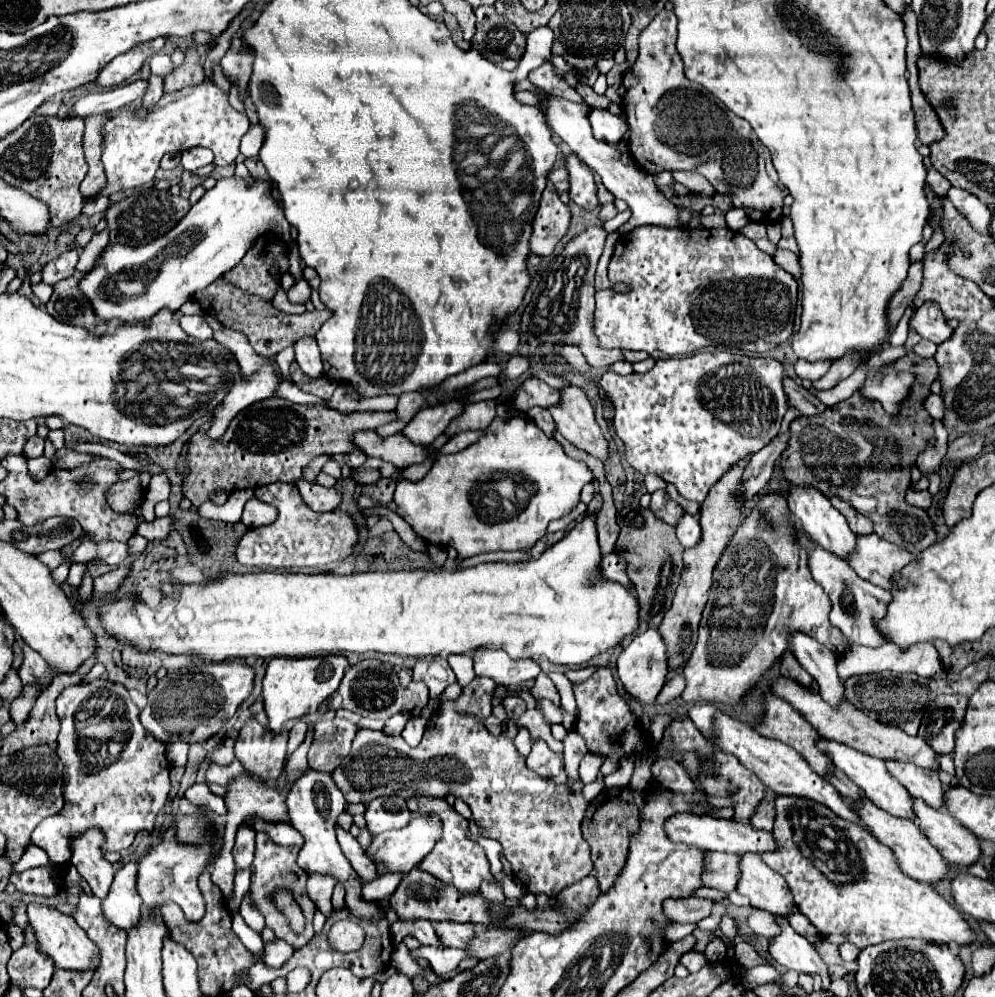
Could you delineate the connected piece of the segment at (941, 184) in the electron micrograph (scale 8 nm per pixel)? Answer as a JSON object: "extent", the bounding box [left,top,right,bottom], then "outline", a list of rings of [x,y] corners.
{"extent":[926,168,951,197],"outline":[[[934,168],[927,170],[926,183],[932,187],[938,197],[946,196],[951,187],[949,181]]]}

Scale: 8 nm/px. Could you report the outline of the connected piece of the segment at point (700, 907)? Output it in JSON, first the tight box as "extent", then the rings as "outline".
{"extent":[663,897,715,923],"outline":[[[687,897],[687,899],[667,899],[663,903],[665,915],[669,915],[675,923],[699,923],[701,919],[711,915],[715,901],[711,899],[699,899],[699,897]]]}

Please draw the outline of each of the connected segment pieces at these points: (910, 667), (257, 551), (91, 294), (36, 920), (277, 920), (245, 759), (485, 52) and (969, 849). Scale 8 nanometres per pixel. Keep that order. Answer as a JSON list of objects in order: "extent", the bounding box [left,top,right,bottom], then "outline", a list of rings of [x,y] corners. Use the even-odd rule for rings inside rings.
[{"extent":[837,643,941,679],"outline":[[[917,643],[917,647],[909,647],[909,651],[901,651],[895,645],[883,645],[877,649],[861,647],[861,645],[849,645],[841,655],[837,663],[837,671],[841,679],[849,679],[853,675],[863,673],[881,673],[881,671],[897,671],[897,673],[917,673],[919,677],[933,677],[941,669],[941,659],[933,643]]]},{"extent":[237,483,359,569],"outline":[[[269,483],[255,489],[255,499],[273,505],[277,509],[277,519],[263,527],[251,527],[245,531],[237,545],[237,561],[249,567],[269,567],[269,569],[291,569],[291,567],[315,567],[323,569],[331,563],[343,561],[355,551],[359,541],[359,529],[349,511],[327,511],[319,513],[305,505],[293,483]]]},{"extent":[79,175,291,323],"outline":[[[237,175],[219,179],[175,229],[145,247],[107,247],[99,255],[97,265],[79,285],[91,301],[97,317],[105,321],[119,319],[123,323],[135,323],[149,321],[163,307],[177,311],[197,291],[231,271],[263,233],[275,233],[279,239],[289,243],[291,225],[285,219],[283,205],[271,195],[273,181],[261,177],[251,179],[253,181],[247,181]],[[121,283],[137,283],[139,291],[125,293]]]},{"extent":[27,903,101,971],"outline":[[[31,903],[27,905],[29,921],[35,927],[35,939],[39,943],[39,949],[49,955],[55,961],[57,969],[69,969],[69,971],[87,971],[87,969],[97,969],[101,951],[99,947],[87,937],[87,933],[75,923],[71,915],[65,915],[57,909],[51,909],[41,903]]]},{"extent":[251,833,315,949],"outline":[[[257,833],[255,861],[251,865],[251,871],[253,871],[251,893],[253,893],[253,899],[259,907],[259,911],[265,915],[267,927],[273,929],[277,937],[289,937],[289,945],[293,945],[295,949],[303,947],[313,937],[313,913],[315,913],[315,903],[307,897],[307,889],[305,889],[307,873],[297,865],[297,853],[299,853],[299,847],[281,847],[281,845],[273,843],[265,833]],[[277,889],[291,889],[295,903],[303,905],[303,915],[305,915],[305,931],[303,933],[289,931],[289,921],[285,919],[285,915],[281,915],[281,911],[277,911],[277,905],[273,903],[273,891],[277,891]]]},{"extent":[235,719,287,779],"outline":[[[249,719],[235,743],[235,757],[245,771],[261,779],[277,779],[285,767],[287,733],[273,735],[267,727]]]},{"extent":[471,7,525,63],"outline":[[[477,7],[477,33],[471,41],[485,59],[499,63],[503,59],[521,59],[525,35],[495,7]]]},{"extent":[913,799,979,867],"outline":[[[913,799],[913,811],[917,815],[915,823],[921,827],[921,831],[925,831],[929,841],[949,863],[967,867],[979,861],[979,839],[969,833],[969,829],[963,827],[957,819],[953,819],[949,813],[925,807],[921,799]]]}]

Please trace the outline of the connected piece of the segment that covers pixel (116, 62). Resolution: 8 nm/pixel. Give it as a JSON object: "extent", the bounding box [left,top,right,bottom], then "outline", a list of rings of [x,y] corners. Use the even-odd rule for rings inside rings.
{"extent":[97,37,165,87],"outline":[[[157,37],[149,43],[141,43],[141,47],[133,47],[133,51],[127,51],[127,55],[117,55],[117,59],[113,59],[97,77],[97,87],[113,87],[123,83],[125,79],[129,79],[131,75],[135,75],[143,61],[147,57],[151,57],[155,51],[163,49],[165,39]]]}

